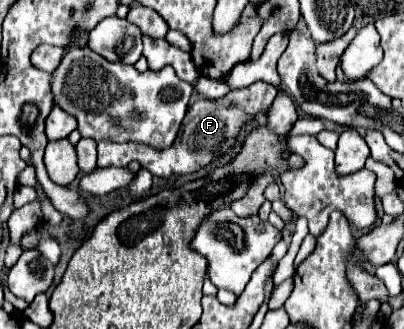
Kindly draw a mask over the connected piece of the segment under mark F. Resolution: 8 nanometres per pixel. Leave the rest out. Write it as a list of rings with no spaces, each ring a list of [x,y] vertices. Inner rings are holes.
[[[254,82],[248,88],[242,90],[230,90],[226,96],[218,100],[198,100],[194,102],[186,118],[182,122],[180,134],[176,136],[176,142],[168,150],[154,150],[144,144],[134,144],[134,142],[100,142],[98,144],[98,166],[126,166],[132,160],[138,160],[142,168],[152,172],[154,176],[168,178],[170,174],[190,174],[206,164],[210,164],[220,152],[228,152],[234,144],[234,136],[240,130],[240,126],[248,120],[254,118],[256,112],[266,112],[276,98],[276,88],[266,84],[266,82]]]

